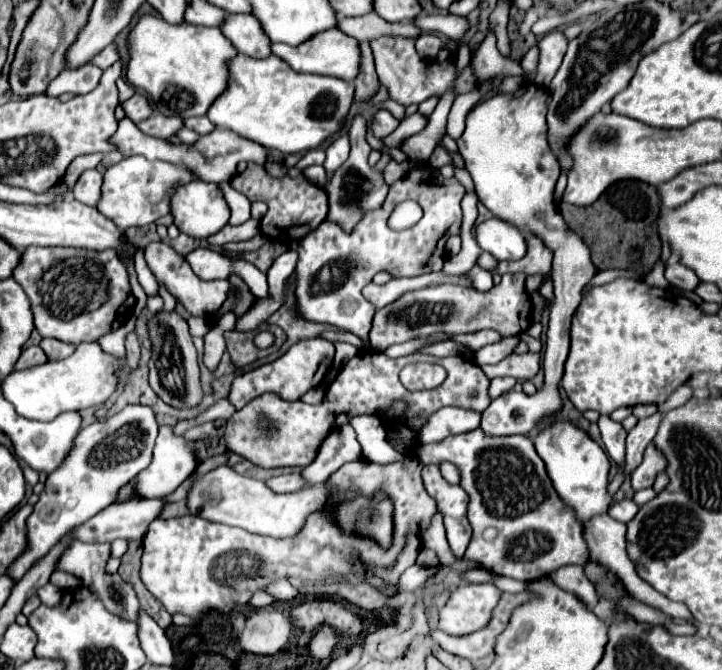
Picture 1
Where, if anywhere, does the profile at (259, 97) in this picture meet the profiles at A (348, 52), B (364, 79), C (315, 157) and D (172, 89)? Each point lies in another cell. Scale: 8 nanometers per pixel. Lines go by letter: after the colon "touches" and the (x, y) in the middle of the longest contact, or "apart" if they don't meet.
A: touches (308, 73)
B: touches (353, 89)
C: touches (313, 148)
D: touches (226, 82)

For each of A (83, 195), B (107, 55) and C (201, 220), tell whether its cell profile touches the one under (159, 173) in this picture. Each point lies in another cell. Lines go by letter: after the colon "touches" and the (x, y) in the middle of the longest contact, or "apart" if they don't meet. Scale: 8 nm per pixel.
A: touches (100, 191)
B: apart
C: touches (173, 192)

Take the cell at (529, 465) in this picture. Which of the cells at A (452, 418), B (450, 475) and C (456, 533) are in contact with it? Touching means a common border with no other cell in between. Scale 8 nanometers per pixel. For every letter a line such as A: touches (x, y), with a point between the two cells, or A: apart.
A: touches (450, 436)
B: touches (456, 466)
C: touches (466, 517)

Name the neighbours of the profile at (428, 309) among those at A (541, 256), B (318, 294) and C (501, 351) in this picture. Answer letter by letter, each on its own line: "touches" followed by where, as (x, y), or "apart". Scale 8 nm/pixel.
A: touches (515, 273)
B: touches (370, 325)
C: touches (510, 335)

